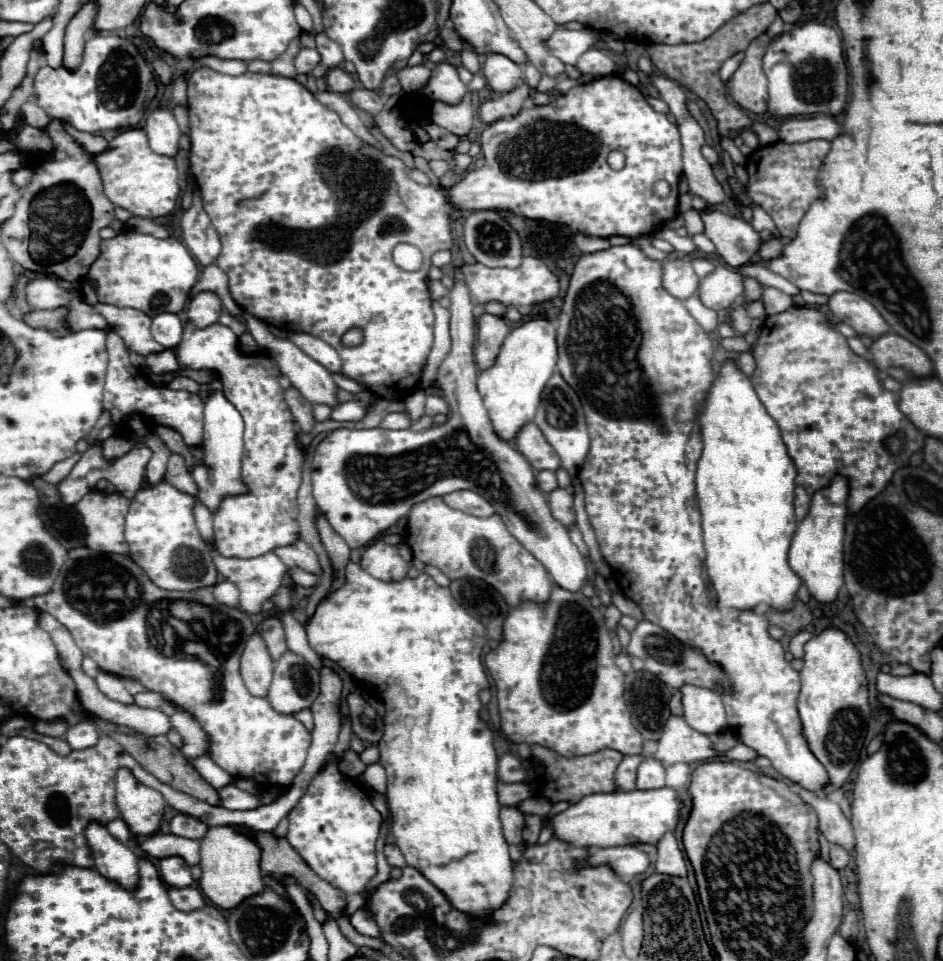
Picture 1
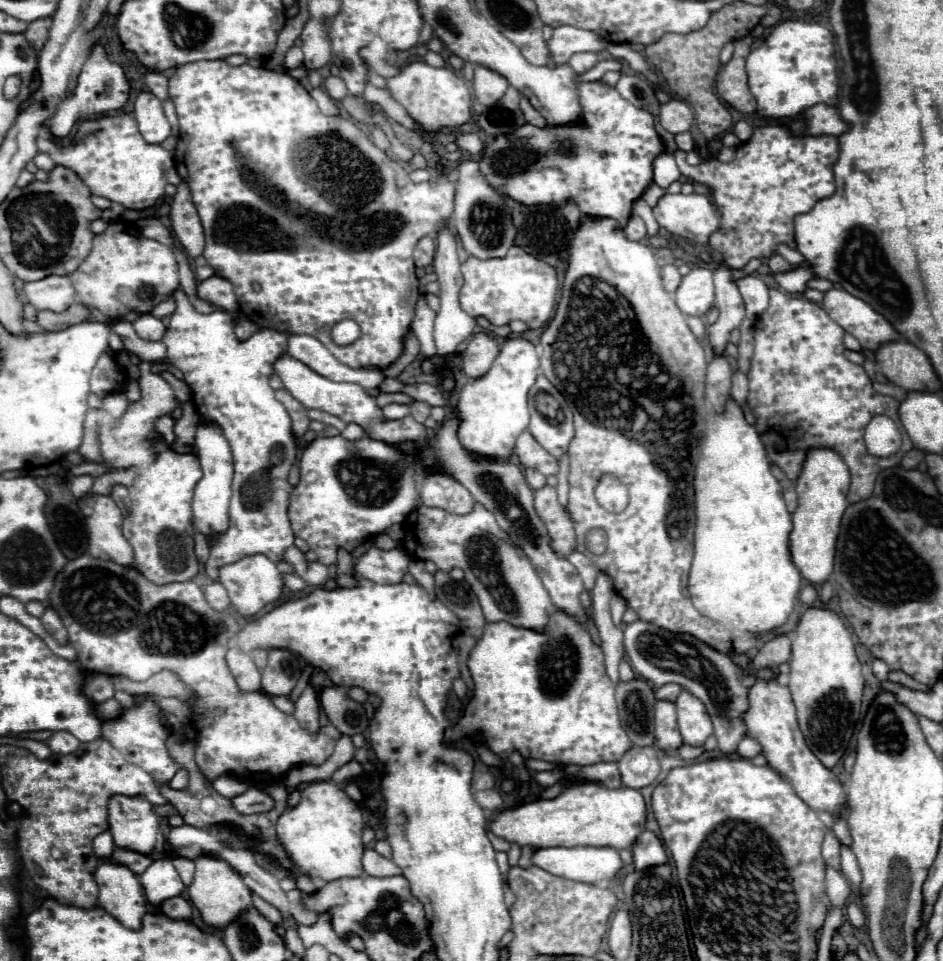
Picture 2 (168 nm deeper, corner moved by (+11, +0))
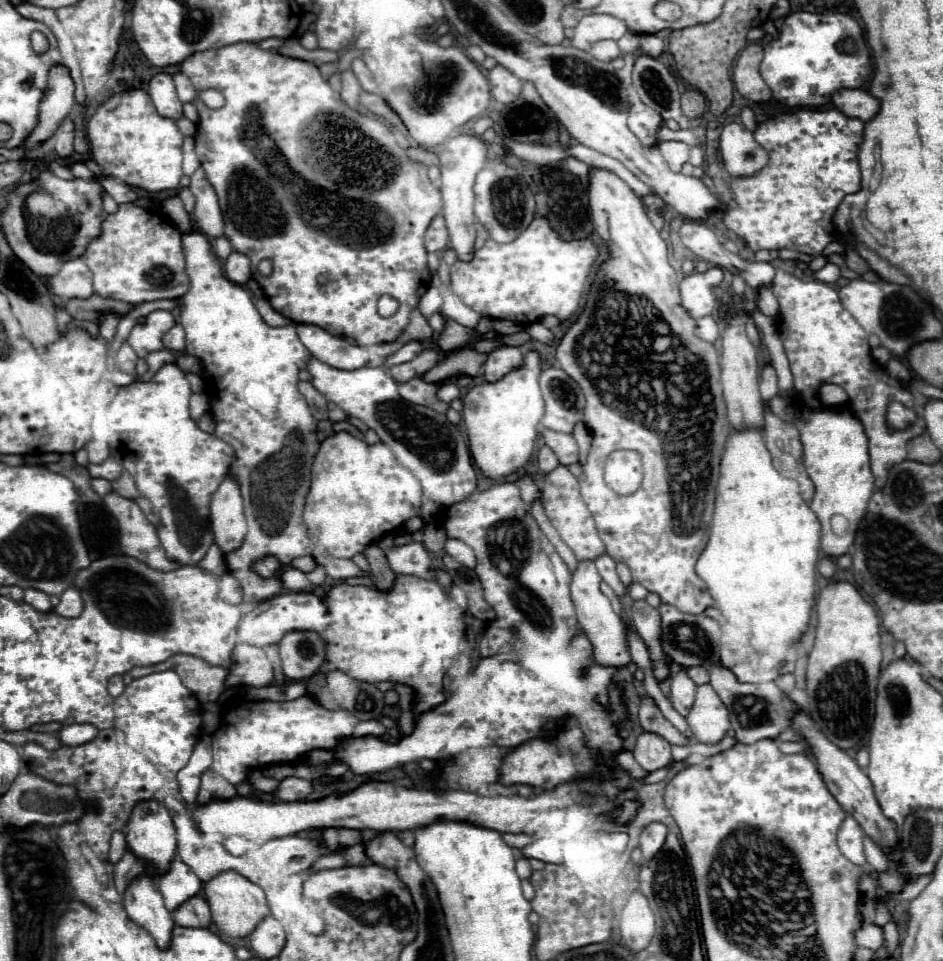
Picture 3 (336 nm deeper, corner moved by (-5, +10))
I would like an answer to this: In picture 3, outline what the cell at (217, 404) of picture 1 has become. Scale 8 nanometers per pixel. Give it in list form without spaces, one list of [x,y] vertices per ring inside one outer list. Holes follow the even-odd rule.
[[[226,474],[216,494],[212,496],[210,524],[214,540],[224,554],[238,548],[246,536],[246,516],[240,486],[232,474]]]

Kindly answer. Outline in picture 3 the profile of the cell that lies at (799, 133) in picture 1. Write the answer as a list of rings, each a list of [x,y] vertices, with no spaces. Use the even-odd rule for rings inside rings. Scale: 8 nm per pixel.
[[[840,90],[832,94],[832,106],[838,108],[848,118],[858,118],[868,122],[876,116],[880,104],[866,90]]]

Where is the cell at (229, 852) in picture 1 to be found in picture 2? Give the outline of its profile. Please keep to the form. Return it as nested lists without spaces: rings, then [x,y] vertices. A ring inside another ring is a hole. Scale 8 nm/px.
[[[200,856],[194,862],[196,862],[196,874],[194,882],[188,886],[188,896],[200,910],[204,924],[212,928],[226,928],[228,924],[232,924],[232,920],[236,920],[236,916],[252,908],[250,888],[240,880],[240,874],[234,868],[230,868],[224,860],[212,856]]]

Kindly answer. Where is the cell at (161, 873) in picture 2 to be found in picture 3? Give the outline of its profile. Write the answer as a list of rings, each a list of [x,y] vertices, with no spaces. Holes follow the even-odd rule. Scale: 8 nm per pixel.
[[[174,858],[168,870],[158,876],[158,888],[164,896],[166,908],[172,912],[182,902],[196,896],[202,888],[202,882],[196,878],[196,874],[192,874],[192,870],[188,870],[188,866],[184,866],[184,862],[180,862],[180,858]]]

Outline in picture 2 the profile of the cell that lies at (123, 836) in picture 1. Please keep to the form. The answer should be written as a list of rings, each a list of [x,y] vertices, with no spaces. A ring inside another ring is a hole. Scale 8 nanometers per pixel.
[[[108,830],[102,832],[100,836],[96,836],[96,840],[94,840],[94,854],[100,860],[108,860],[112,856],[112,850],[114,850],[114,842],[112,842],[112,834]]]

